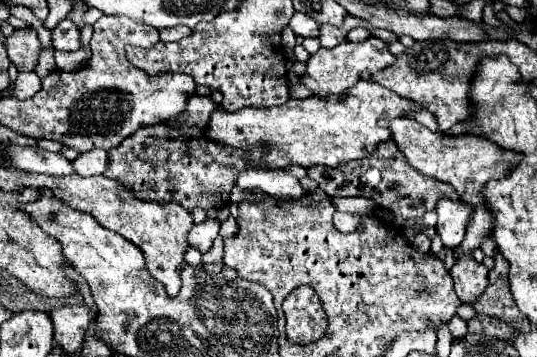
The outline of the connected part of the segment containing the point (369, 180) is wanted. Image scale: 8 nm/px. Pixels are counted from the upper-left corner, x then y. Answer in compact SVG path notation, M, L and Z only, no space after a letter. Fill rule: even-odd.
M384 141L376 149L376 155L370 155L368 159L358 159L356 163L344 163L344 167L310 167L308 177L318 183L318 187L330 195L330 197L368 197L378 207L400 215L400 217L422 217L424 213L432 211L438 199L452 199L460 203L458 193L448 183L442 183L432 177L420 175L410 163L406 161L404 153L398 149L394 141Z

